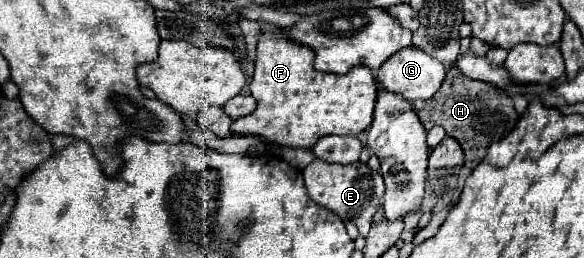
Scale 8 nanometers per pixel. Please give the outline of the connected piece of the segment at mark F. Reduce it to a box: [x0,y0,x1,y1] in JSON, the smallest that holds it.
[231,24,377,148]

